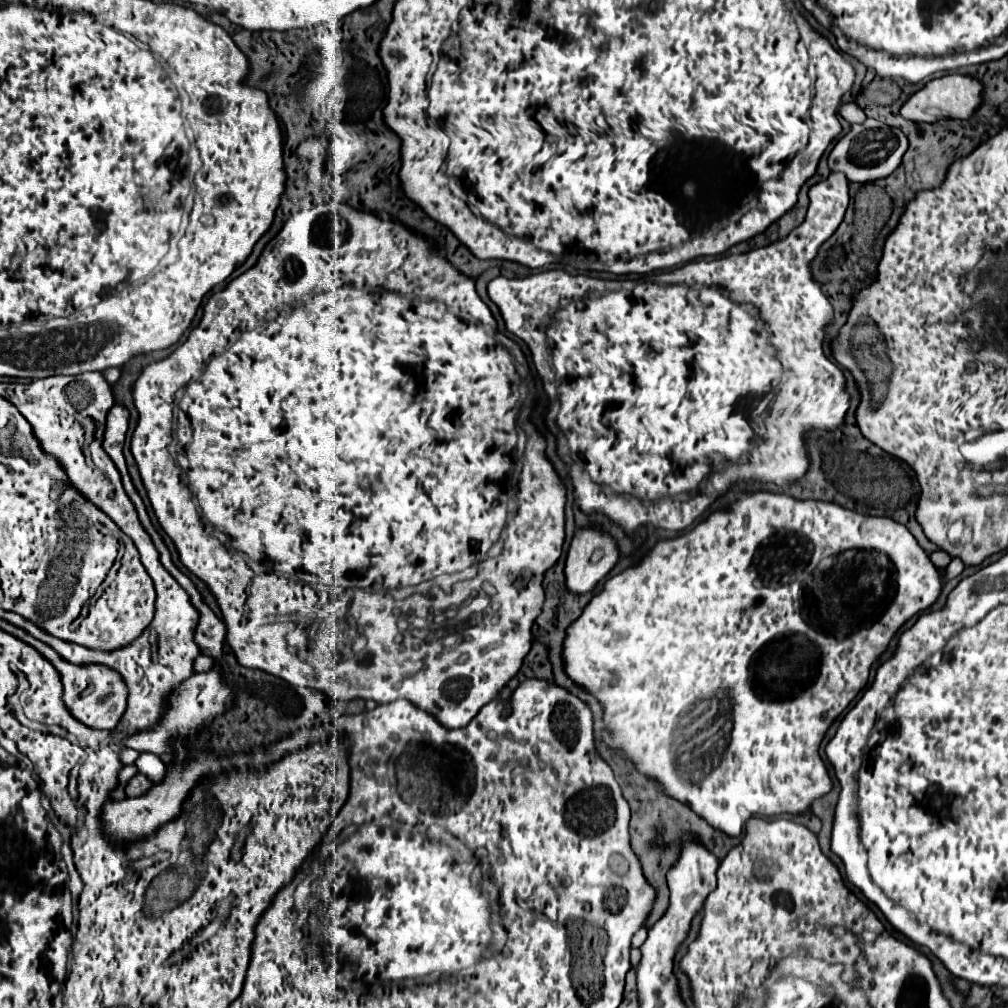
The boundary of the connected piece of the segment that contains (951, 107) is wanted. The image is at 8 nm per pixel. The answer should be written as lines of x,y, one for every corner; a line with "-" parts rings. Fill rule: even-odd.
950,74
938,80
930,80
920,92
916,92
902,106
900,114
912,122
936,122
938,116
932,116
926,112
928,108
936,108
936,110
942,110
942,118
970,118
978,110
978,100
982,100
982,84
978,84
978,80
974,80
972,76

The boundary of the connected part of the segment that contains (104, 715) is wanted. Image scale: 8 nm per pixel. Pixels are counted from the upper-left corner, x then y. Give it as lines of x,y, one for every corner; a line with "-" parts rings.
32,640
32,644
36,646
36,652
40,652
42,658
50,660
50,664
60,674
62,688
64,688
62,700
64,700
66,708
70,708
70,714
80,724
86,724
88,728
94,728
94,730
114,730
116,724
120,722
124,710
126,710
126,696
128,696
126,684
120,678
120,674
116,674
108,666
100,666
100,664
88,664
88,666
68,664
50,646
46,646
44,642

